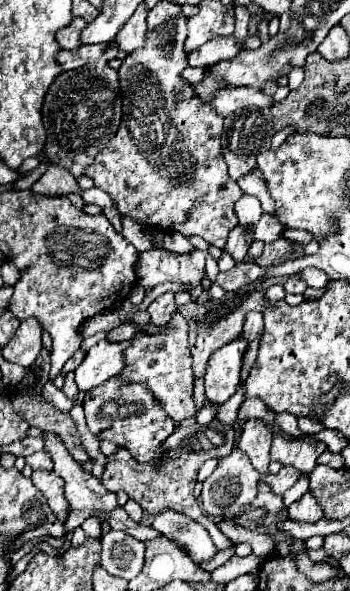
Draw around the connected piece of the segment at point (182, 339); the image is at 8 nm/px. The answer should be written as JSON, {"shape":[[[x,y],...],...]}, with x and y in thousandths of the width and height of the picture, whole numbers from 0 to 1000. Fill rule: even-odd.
{"shape":[[[400,525],[371,535],[366,541],[394,555],[383,572],[371,575],[371,585],[354,592],[354,626],[337,633],[354,640],[354,646],[371,650],[406,650],[417,653],[451,684],[463,684],[463,694],[497,711],[514,714],[526,707],[554,704],[560,684],[549,673],[549,606],[543,606],[543,589],[537,589],[537,552],[520,531],[509,525],[486,538],[486,545],[469,552],[474,558],[457,565],[429,565],[423,555],[434,552],[429,535],[417,525]]]}

